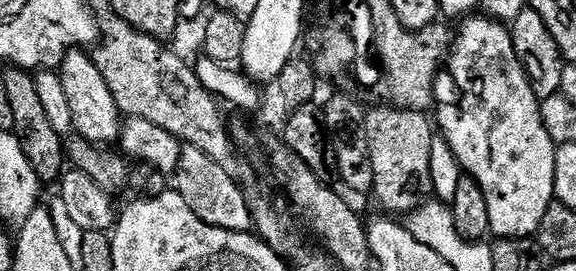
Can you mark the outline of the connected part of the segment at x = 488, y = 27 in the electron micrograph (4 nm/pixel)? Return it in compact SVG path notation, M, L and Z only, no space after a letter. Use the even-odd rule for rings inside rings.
M475 18L466 19L461 24L461 33L456 33L451 47L453 53L447 60L451 76L457 80L457 88L462 96L461 113L449 112L441 120L445 127L443 135L460 167L476 180L485 193L490 233L506 241L521 242L524 236L536 237L540 233L544 216L555 203L558 145L553 142L544 125L541 117L542 101L535 93L533 81L516 54L513 36L508 27L492 18L473 19ZM493 32L501 35L501 56L491 46Z

